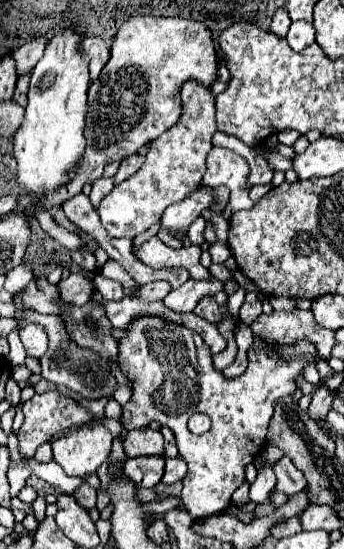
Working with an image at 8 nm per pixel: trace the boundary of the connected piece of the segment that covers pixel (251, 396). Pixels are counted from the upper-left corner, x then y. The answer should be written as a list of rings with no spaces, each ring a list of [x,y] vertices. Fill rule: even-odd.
[[[139,318],[127,328],[129,336],[121,338],[119,342],[119,368],[121,372],[133,382],[133,398],[127,406],[123,406],[123,422],[127,430],[143,428],[149,422],[157,420],[163,426],[169,426],[175,434],[175,442],[179,448],[179,456],[187,462],[189,470],[183,478],[183,504],[189,510],[193,518],[203,518],[217,514],[221,510],[227,510],[231,506],[231,496],[237,486],[245,484],[245,468],[251,464],[259,452],[267,446],[267,426],[273,418],[275,402],[285,396],[293,396],[297,390],[297,376],[303,376],[303,370],[307,364],[317,362],[317,346],[309,340],[297,340],[293,344],[267,344],[261,342],[261,338],[253,338],[253,346],[247,350],[249,366],[247,370],[237,378],[227,378],[223,372],[215,370],[213,366],[213,354],[209,354],[209,346],[199,338],[199,334],[193,334],[187,338],[187,328],[177,326],[173,322],[167,322],[163,318]],[[203,412],[211,418],[211,430],[207,434],[195,436],[187,428],[187,420],[191,414]]]

